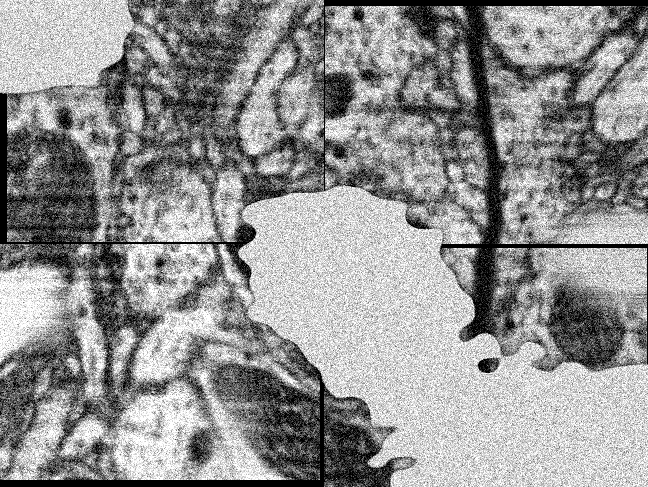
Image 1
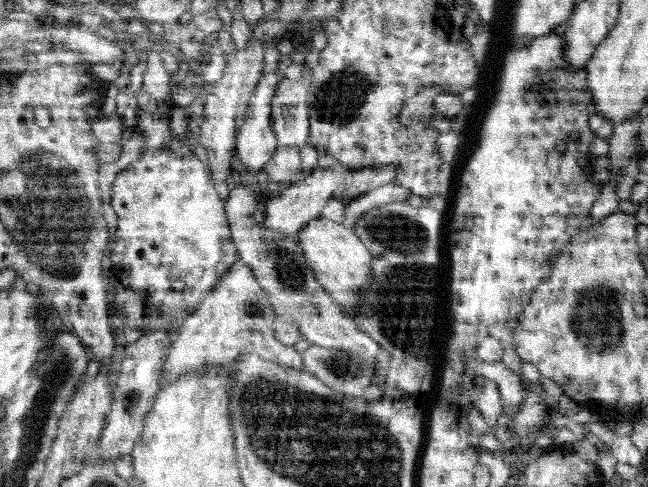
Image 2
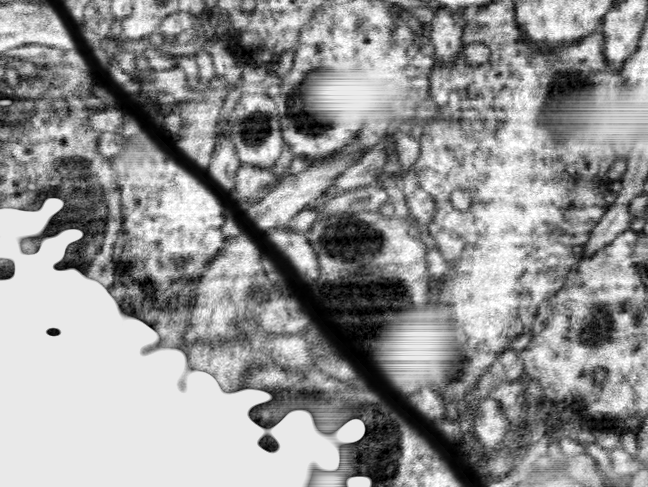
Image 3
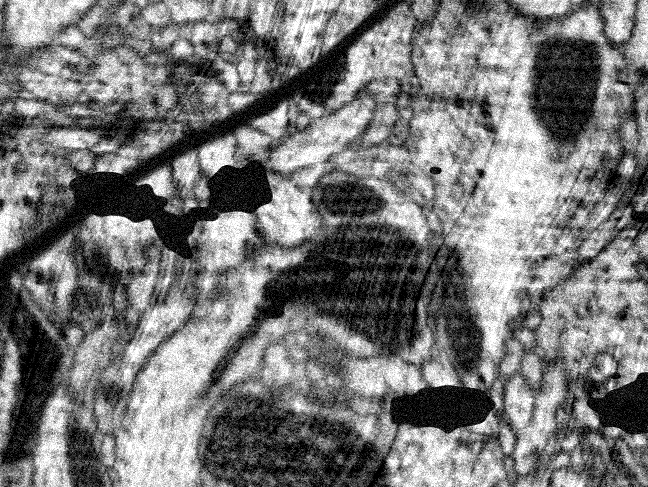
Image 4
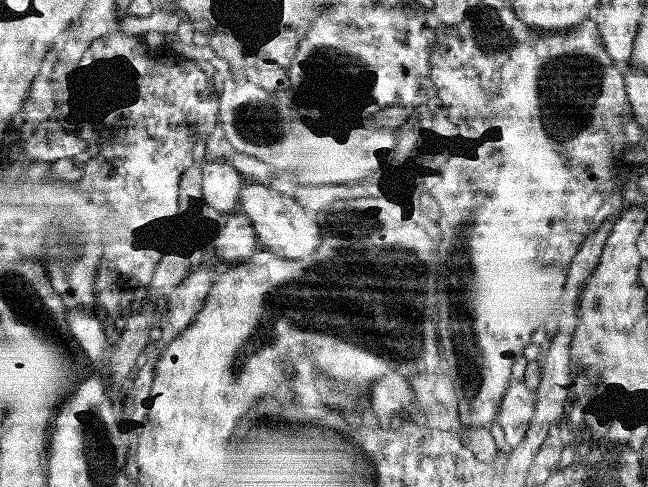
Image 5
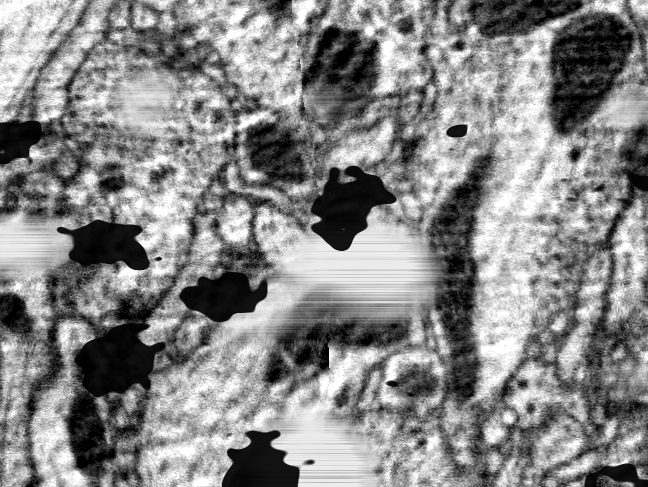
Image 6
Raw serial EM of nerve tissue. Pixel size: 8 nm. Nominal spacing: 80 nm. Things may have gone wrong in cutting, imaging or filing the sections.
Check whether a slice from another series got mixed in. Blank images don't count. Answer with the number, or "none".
none

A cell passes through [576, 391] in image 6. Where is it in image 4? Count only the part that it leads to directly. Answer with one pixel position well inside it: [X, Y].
[518, 400]

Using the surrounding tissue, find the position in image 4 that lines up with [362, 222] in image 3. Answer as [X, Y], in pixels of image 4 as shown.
[369, 184]

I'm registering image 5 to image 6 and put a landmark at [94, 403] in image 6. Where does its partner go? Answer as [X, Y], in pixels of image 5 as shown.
[102, 400]

